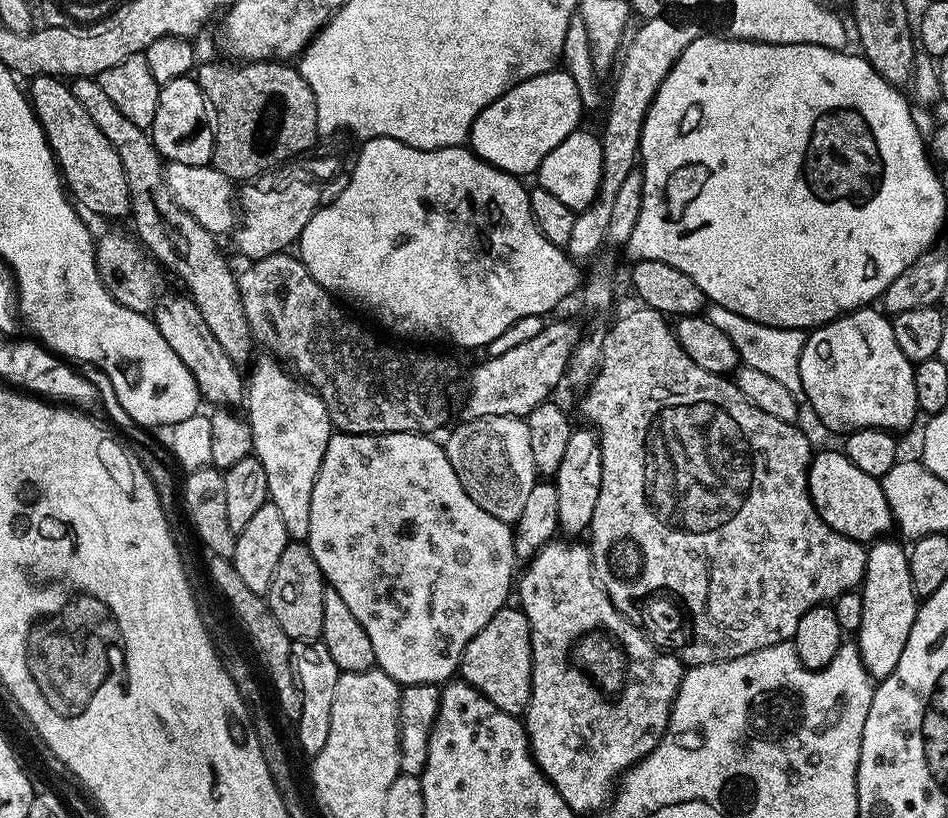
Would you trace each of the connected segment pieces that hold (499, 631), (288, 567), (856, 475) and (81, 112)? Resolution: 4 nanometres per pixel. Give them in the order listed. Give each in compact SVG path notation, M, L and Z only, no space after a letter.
M506 606L470 638L460 659L459 675L474 686L498 710L506 710L511 716L528 711L528 699L532 693L532 639L526 614L519 607Z
M290 542L286 550L282 550L282 558L278 558L278 570L274 574L274 582L270 582L266 599L274 618L278 618L278 626L286 630L292 641L320 639L325 587L322 570L318 562L314 562L314 554L310 554L307 543Z
M843 451L820 452L813 455L808 466L806 481L808 493L816 512L834 530L851 540L872 542L893 531L892 511L884 497L883 483L870 474L862 474L854 462L850 462Z
M33 76L29 84L32 85L26 88L28 103L42 126L71 199L81 209L84 207L96 216L105 216L108 220L120 220L124 216L125 219L132 211L132 203L126 186L126 170L122 170L118 150L110 146L106 134L98 130L98 125L92 121L90 114L86 114L82 102L74 98L71 87L61 77Z

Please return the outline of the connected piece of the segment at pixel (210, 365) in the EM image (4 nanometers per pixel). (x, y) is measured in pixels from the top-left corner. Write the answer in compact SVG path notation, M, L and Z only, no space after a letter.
M187 295L168 296L159 301L154 308L154 319L162 338L170 342L170 350L182 358L186 370L200 387L201 397L205 401L213 400L216 406L224 406L227 400L236 400L245 395L246 380L238 369L237 361L228 357L226 350L218 346L218 338L210 334L210 326L206 326L206 318L198 310L198 306Z

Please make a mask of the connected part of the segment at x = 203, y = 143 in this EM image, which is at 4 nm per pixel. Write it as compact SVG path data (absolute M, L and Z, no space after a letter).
M191 75L174 78L174 82L160 86L158 111L154 114L150 135L152 145L167 163L182 162L182 166L211 165L214 150L212 125L206 98L200 84Z

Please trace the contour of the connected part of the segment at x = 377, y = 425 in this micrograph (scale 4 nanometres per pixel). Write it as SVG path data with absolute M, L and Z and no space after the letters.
M291 251L275 252L247 266L249 268L244 273L239 273L238 283L240 301L253 341L257 345L265 344L273 357L291 366L303 383L320 394L328 407L333 429L350 432L353 436L377 432L432 434L435 428L447 422L448 387L456 376L450 361L440 356L427 356L424 352L403 352L371 336L358 321L351 320L339 308L341 305L334 299L333 293L314 282L299 255Z

